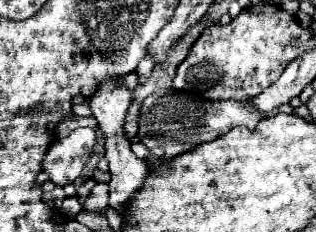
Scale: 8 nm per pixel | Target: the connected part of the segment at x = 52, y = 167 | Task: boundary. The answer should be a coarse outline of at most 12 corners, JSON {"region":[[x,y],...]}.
{"region":[[95,129],[55,141],[41,171],[55,185],[79,175],[95,145]]}

